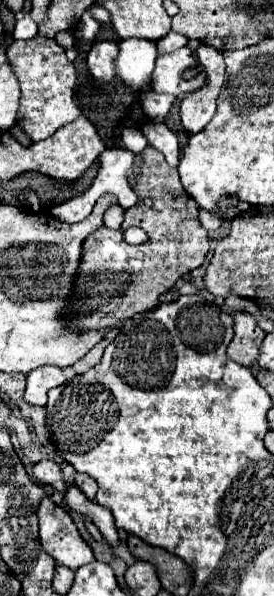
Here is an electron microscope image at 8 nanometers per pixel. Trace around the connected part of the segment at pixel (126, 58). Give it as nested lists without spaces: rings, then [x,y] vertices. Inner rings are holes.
[[[121,39],[117,47],[117,79],[121,79],[131,91],[147,89],[155,67],[155,43],[147,39]]]

